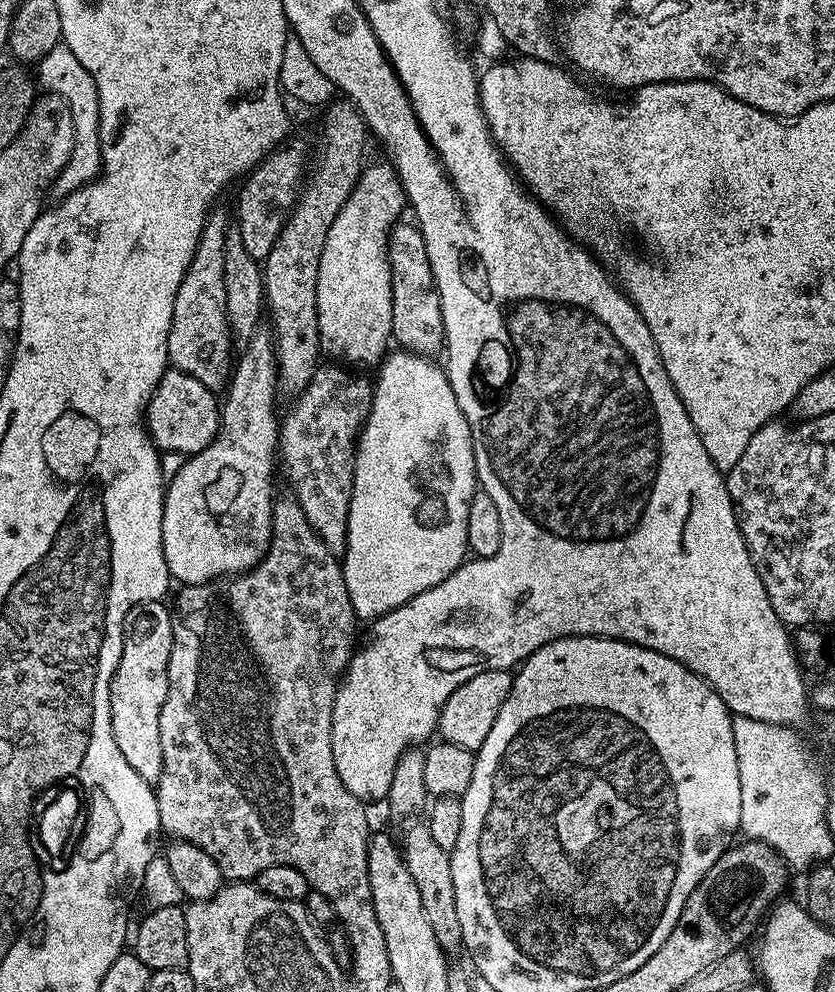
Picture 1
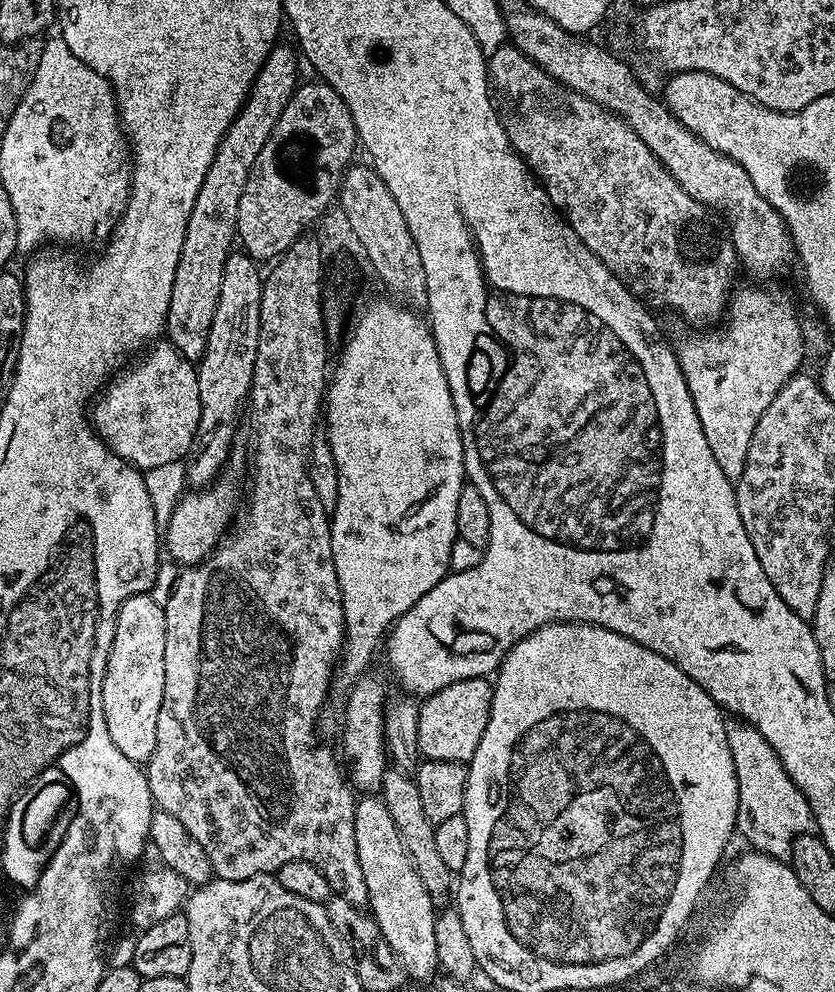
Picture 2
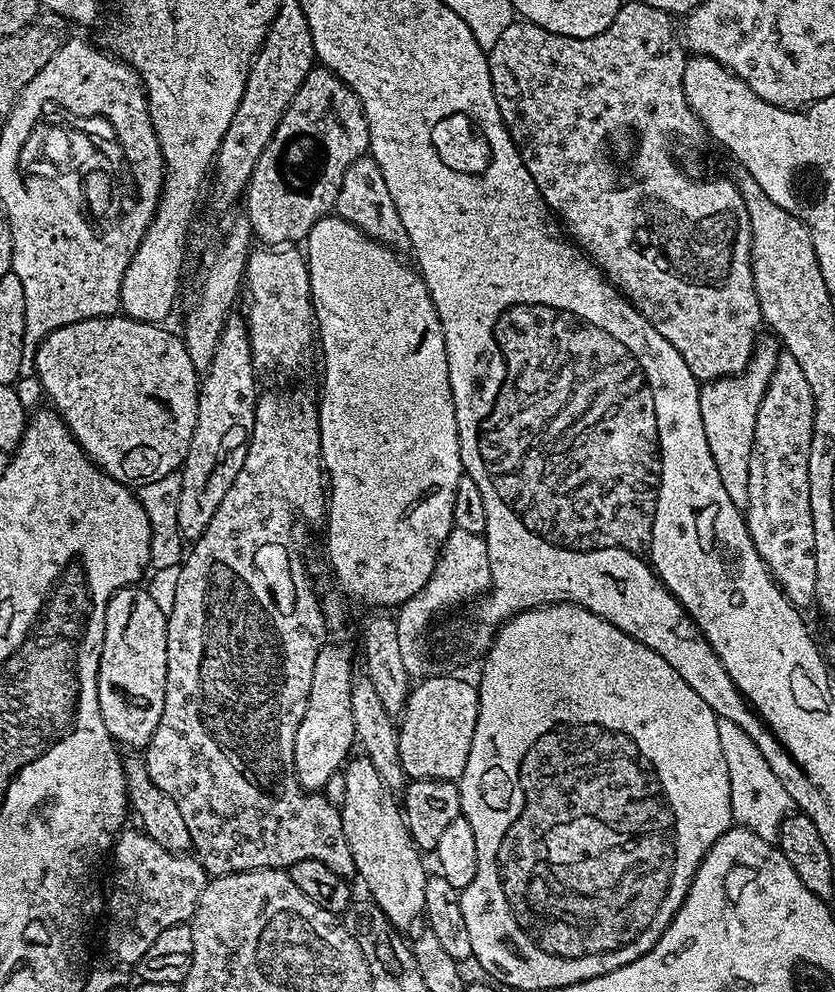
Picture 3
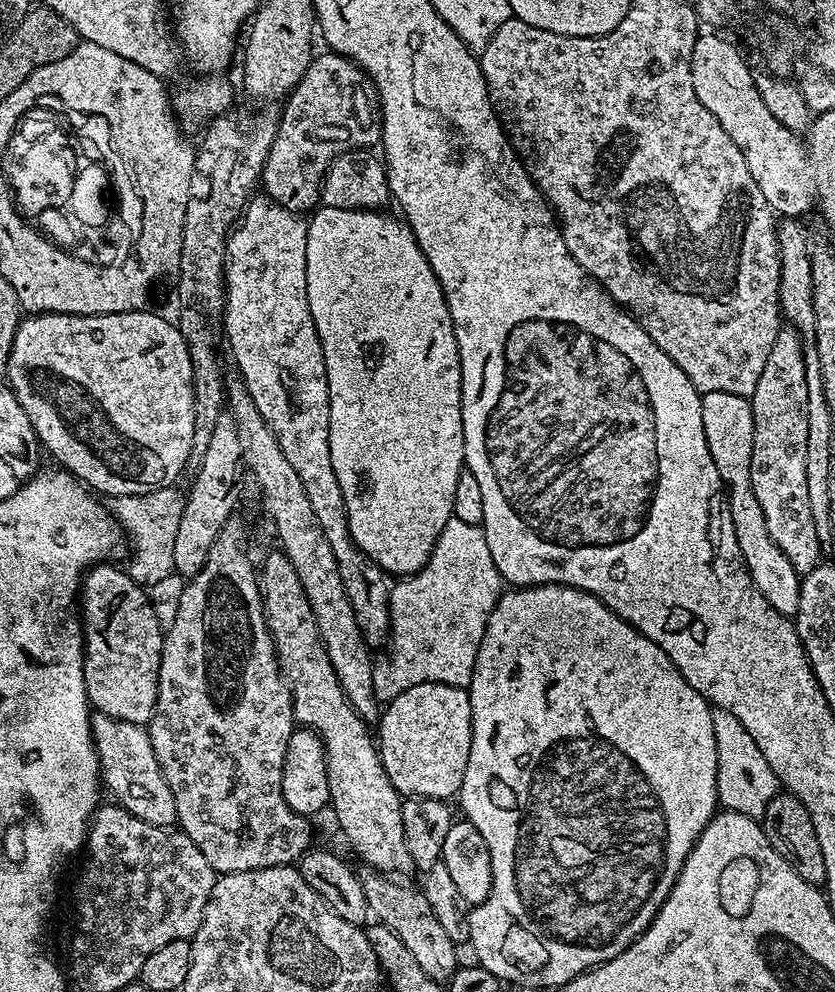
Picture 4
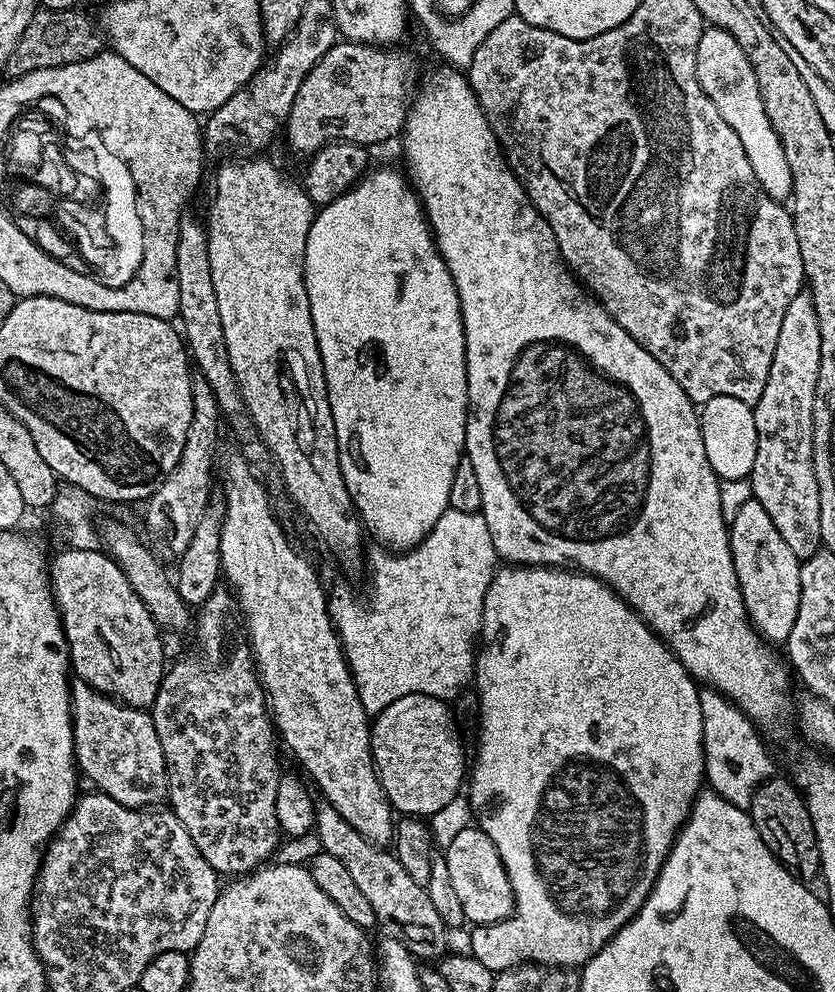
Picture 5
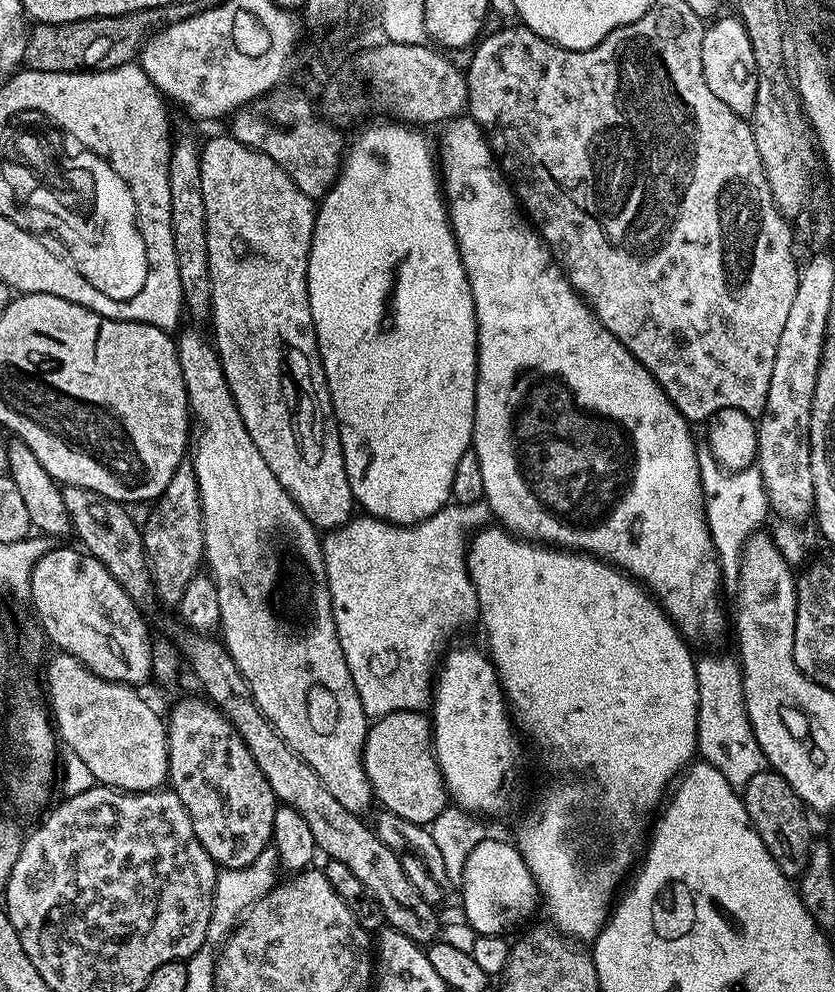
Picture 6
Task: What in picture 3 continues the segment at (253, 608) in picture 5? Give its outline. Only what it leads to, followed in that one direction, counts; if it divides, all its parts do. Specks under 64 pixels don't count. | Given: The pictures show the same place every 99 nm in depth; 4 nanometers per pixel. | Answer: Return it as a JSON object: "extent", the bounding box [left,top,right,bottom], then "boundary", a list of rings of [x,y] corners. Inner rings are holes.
{"extent":[339,754,430,930],"boundary":[[[360,754],[358,758],[349,759],[343,769],[344,776],[344,804],[339,805],[342,826],[346,830],[346,842],[350,842],[350,854],[354,854],[354,866],[359,879],[364,879],[364,884],[369,888],[370,899],[381,908],[382,913],[389,919],[389,922],[397,930],[405,930],[416,919],[423,917],[426,906],[426,884],[430,877],[424,872],[422,853],[412,841],[412,836],[408,833],[408,823],[404,821],[404,814],[401,805],[394,797],[393,789],[384,785],[382,778],[378,778],[378,773],[368,757]]]}

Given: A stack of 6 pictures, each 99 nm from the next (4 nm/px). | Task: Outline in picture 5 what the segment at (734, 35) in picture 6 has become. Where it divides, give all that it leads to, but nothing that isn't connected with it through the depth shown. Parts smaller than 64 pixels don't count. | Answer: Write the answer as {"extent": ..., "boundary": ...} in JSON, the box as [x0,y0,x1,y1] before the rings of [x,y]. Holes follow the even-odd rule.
{"extent":[696,27,792,201],"boundary":[[[705,27],[696,51],[696,77],[706,98],[714,102],[714,107],[730,125],[730,130],[738,134],[742,150],[746,150],[746,158],[750,158],[750,166],[754,166],[756,181],[762,186],[762,190],[766,190],[766,194],[776,201],[787,201],[792,195],[792,171],[786,162],[782,142],[774,126],[770,126],[770,118],[766,118],[754,70],[750,70],[750,62],[746,62],[742,46],[738,46],[738,42],[734,42],[734,38],[726,34],[726,30]]]}

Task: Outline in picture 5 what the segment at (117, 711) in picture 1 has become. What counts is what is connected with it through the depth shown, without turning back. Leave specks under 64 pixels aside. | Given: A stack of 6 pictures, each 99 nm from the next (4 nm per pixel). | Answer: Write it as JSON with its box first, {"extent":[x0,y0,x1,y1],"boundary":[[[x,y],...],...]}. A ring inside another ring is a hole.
{"extent":[50,546,166,709],"boundary":[[[92,546],[88,549],[65,547],[50,560],[52,597],[60,612],[60,625],[64,627],[70,668],[94,690],[111,696],[122,704],[128,704],[131,708],[147,709],[154,702],[160,689],[160,680],[166,671],[160,641],[161,629],[142,599],[134,592],[134,587],[130,586],[123,570],[106,551],[96,550]]]}

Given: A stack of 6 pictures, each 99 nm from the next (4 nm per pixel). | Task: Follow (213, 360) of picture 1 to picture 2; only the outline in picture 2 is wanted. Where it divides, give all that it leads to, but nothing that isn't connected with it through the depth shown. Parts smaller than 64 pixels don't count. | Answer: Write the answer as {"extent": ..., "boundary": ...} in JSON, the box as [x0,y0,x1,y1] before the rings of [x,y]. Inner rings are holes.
{"extent":[166,42,298,362],"boundary":[[[284,42],[277,43],[256,75],[244,107],[220,140],[214,162],[210,162],[210,170],[206,170],[202,190],[198,190],[194,210],[190,210],[190,218],[186,222],[186,238],[182,242],[182,254],[178,258],[178,270],[174,270],[174,286],[170,290],[166,336],[183,357],[193,362],[199,361],[207,348],[208,328],[214,318],[219,286],[222,285],[223,264],[233,251],[232,240],[234,244],[237,239],[238,202],[242,202],[242,190],[246,190],[248,175],[262,146],[266,146],[282,110],[298,87],[298,52],[293,45],[292,48]]]}

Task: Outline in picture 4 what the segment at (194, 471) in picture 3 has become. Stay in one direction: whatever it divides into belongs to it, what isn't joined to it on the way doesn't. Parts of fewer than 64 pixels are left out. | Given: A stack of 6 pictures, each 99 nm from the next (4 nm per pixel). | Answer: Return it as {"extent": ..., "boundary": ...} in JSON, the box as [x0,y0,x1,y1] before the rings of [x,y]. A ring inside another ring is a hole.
{"extent":[174,414,243,578],"boundary":[[[222,414],[214,426],[214,431],[210,436],[210,442],[207,443],[206,452],[203,454],[199,470],[192,478],[192,486],[189,492],[186,492],[183,499],[180,522],[174,545],[174,569],[184,578],[190,578],[205,565],[206,555],[210,552],[215,538],[224,528],[227,520],[233,517],[234,504],[236,502],[236,492],[233,489],[238,478],[238,470],[241,471],[243,460],[241,458],[241,447],[239,445],[238,430],[234,426],[232,418]]]}

